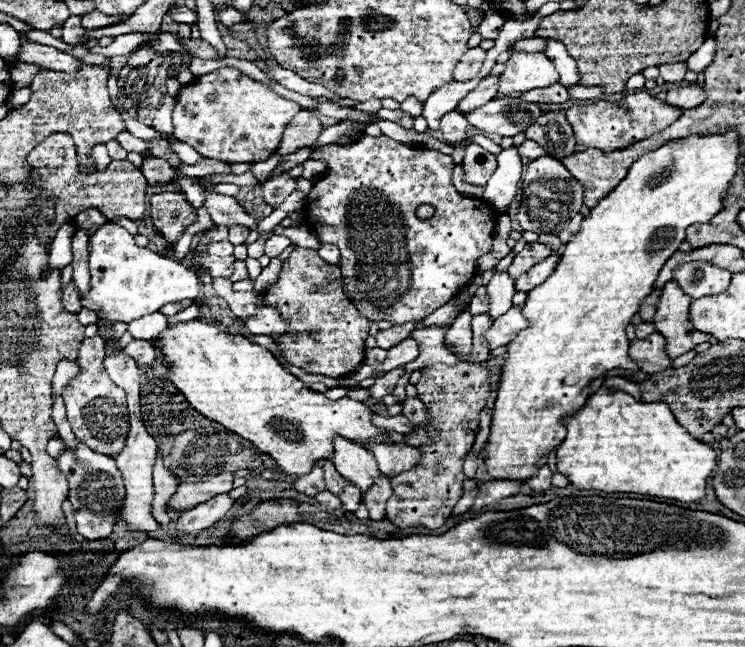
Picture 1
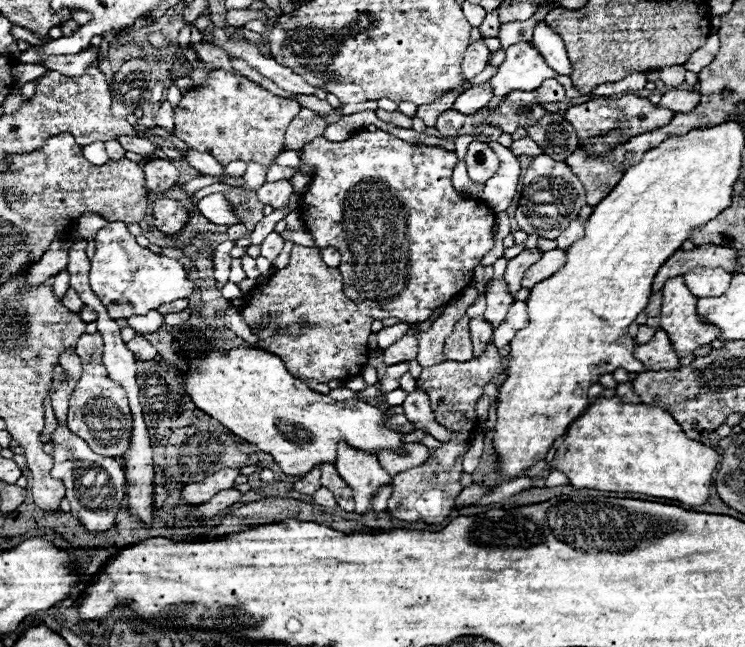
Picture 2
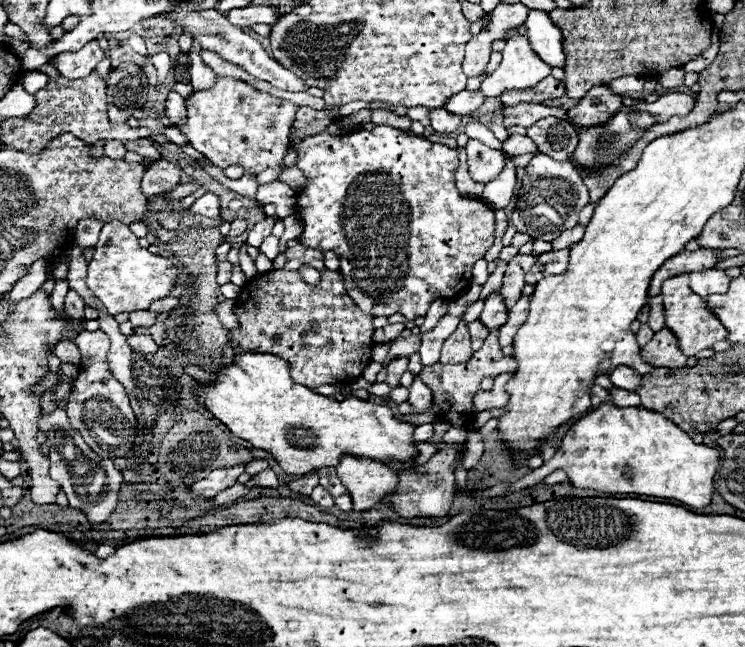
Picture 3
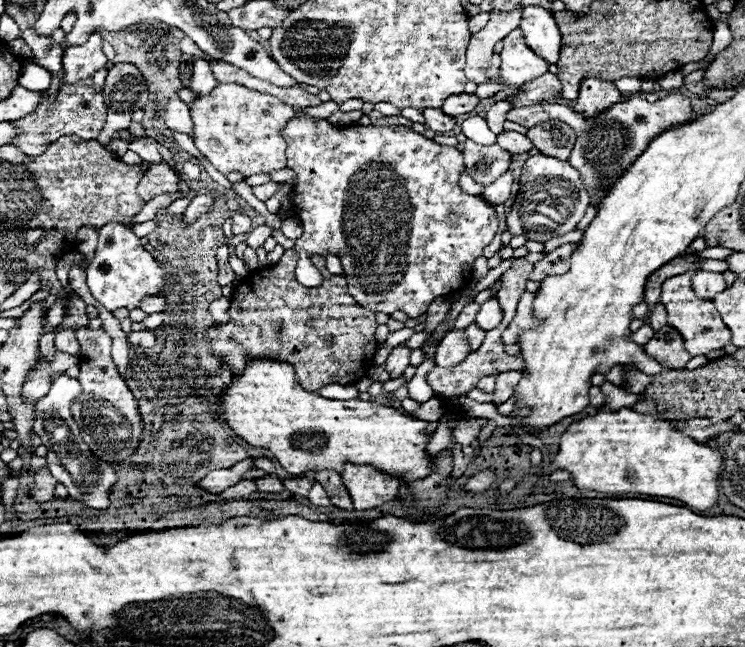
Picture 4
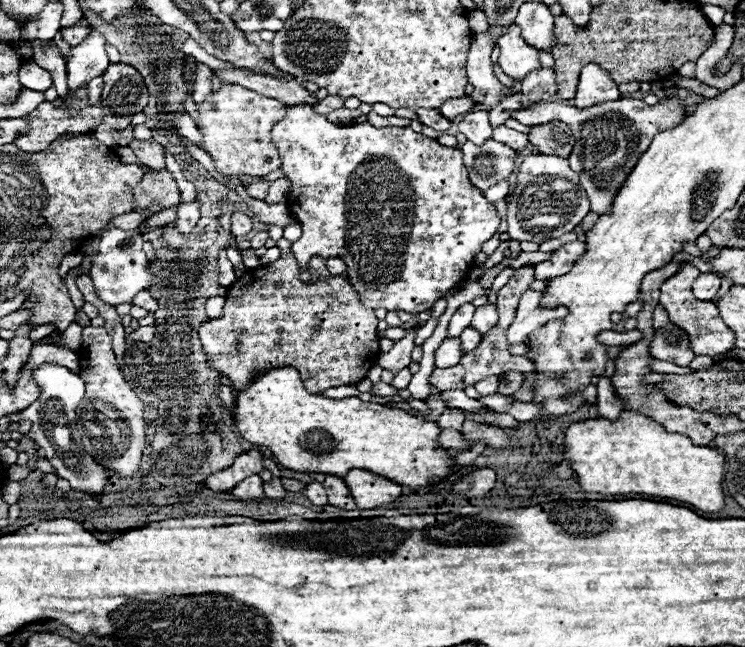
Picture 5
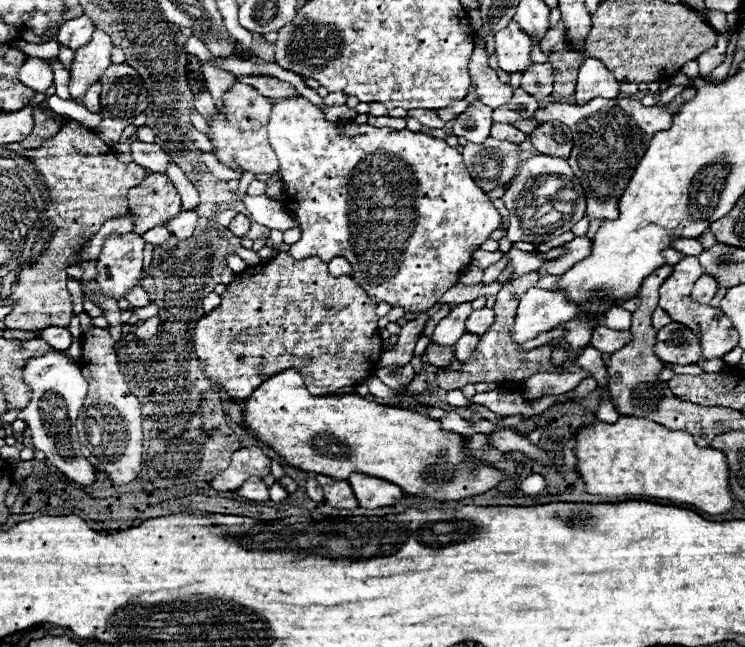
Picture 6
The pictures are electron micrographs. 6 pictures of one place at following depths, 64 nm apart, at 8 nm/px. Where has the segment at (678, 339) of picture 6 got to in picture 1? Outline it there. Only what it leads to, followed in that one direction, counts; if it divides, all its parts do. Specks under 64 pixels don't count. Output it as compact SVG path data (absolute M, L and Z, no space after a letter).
M660 332L650 334L646 340L630 342L630 358L638 362L640 370L646 374L656 374L672 366L672 358L666 354L666 340Z

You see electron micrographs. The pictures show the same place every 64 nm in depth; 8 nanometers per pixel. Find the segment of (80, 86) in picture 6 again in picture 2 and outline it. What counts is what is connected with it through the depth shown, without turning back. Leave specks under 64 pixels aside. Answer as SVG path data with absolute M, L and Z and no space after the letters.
M88 46L86 50L82 50L80 54L60 54L60 56L50 56L46 58L44 66L48 70L58 70L60 74L64 76L70 76L70 78L78 78L86 72L86 68L90 66L96 66L96 60L98 60L98 52L94 46Z

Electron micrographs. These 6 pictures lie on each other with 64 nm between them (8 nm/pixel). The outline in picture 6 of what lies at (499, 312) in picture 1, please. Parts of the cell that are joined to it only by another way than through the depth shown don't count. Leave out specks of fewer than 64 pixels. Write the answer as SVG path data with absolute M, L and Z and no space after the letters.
M482 308L482 310L474 310L470 314L470 318L466 320L466 332L482 336L494 322L494 310L492 308Z

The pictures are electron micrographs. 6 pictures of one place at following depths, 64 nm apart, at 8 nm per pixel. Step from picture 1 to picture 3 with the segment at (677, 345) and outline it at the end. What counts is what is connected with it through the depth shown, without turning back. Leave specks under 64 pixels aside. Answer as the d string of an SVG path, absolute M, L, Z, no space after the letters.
M680 274L666 280L662 284L662 298L664 298L664 310L666 310L666 328L670 328L678 336L680 348L686 356L696 356L700 350L712 348L716 342L726 340L728 336L726 328L718 322L710 306L706 306L704 298L690 290L688 274Z

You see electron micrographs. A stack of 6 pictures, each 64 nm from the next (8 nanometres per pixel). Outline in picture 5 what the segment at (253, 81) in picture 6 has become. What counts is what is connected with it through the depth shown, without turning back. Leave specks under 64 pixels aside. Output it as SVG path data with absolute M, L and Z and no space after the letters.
M216 70L216 74L222 78L222 82L246 86L248 90L254 90L254 92L264 94L268 98L276 98L282 104L290 104L290 102L316 104L318 102L318 98L312 96L296 80L278 80L278 78L272 78L272 76L250 74L250 72L242 72L242 70Z

